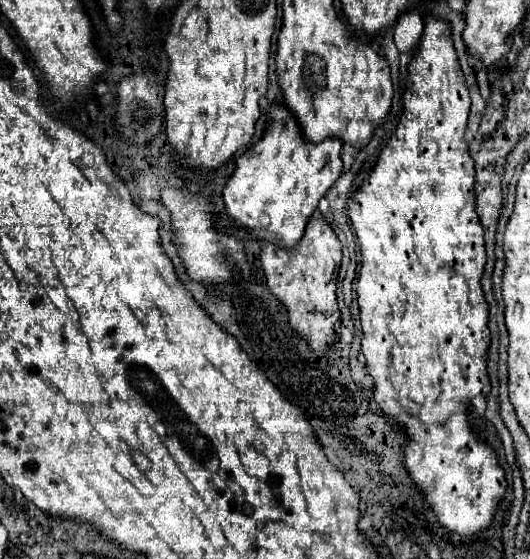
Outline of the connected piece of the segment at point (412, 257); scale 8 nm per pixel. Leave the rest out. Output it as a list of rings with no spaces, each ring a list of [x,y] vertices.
[[[425,17],[423,19],[423,33],[419,41],[419,49],[415,51],[411,63],[409,63],[409,79],[407,79],[407,89],[403,95],[403,115],[397,123],[395,133],[391,135],[389,143],[383,147],[379,153],[379,159],[375,167],[371,169],[369,177],[361,183],[361,187],[351,195],[347,207],[349,207],[349,219],[355,229],[357,241],[359,241],[359,251],[361,251],[361,269],[357,277],[357,303],[361,309],[361,325],[363,325],[363,339],[361,339],[361,349],[367,359],[367,369],[371,377],[375,379],[375,401],[377,405],[395,421],[403,423],[407,429],[407,445],[403,447],[403,457],[405,457],[405,467],[409,469],[415,485],[425,493],[427,501],[431,503],[437,519],[453,533],[459,533],[463,537],[475,535],[481,529],[489,527],[493,513],[499,505],[499,501],[505,495],[505,473],[499,467],[497,455],[491,447],[485,443],[477,441],[469,421],[467,421],[467,403],[471,397],[477,393],[487,395],[489,393],[489,379],[487,379],[487,347],[489,347],[489,329],[487,329],[487,301],[481,291],[481,275],[485,267],[485,241],[483,241],[483,229],[479,225],[479,217],[475,213],[475,193],[473,193],[473,183],[475,183],[475,173],[473,173],[473,159],[467,153],[467,143],[465,143],[465,129],[467,129],[467,117],[469,117],[469,89],[463,79],[463,71],[453,47],[453,37],[451,37],[451,25],[443,19],[437,17]]]

